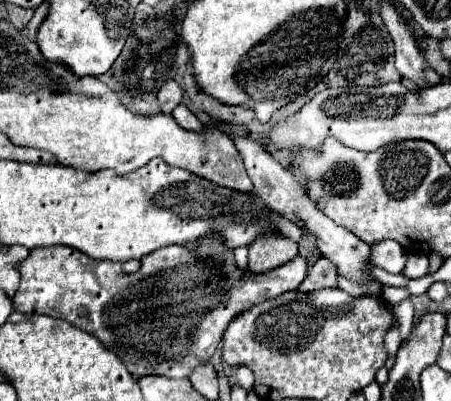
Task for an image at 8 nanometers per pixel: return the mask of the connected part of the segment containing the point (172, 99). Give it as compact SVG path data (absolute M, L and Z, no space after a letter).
M166 81L158 91L158 105L162 113L172 113L172 109L180 103L180 99L182 99L182 89L178 87L176 81Z

